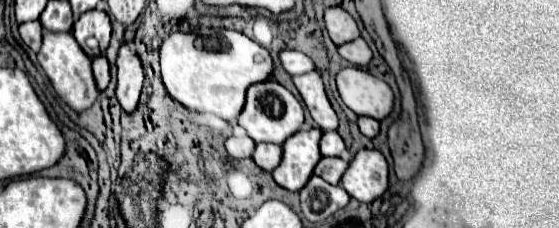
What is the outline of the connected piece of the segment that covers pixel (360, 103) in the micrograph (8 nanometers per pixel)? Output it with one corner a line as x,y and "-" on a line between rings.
358,66
342,68
336,74
336,88
342,102
358,116
382,120
392,110
394,94
390,86

